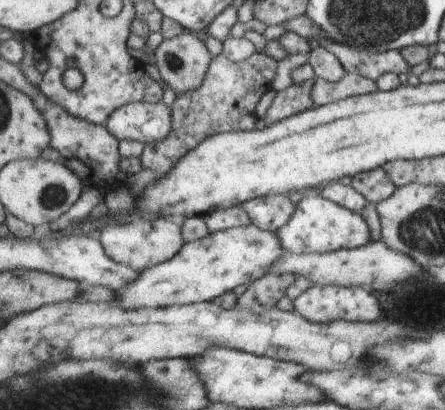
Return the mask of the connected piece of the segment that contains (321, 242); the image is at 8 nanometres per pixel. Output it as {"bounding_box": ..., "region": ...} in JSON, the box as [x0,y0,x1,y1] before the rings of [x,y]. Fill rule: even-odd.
{"bounding_box":[276,195,371,254],"region":[[[322,195],[302,199],[290,221],[276,233],[284,249],[293,254],[325,254],[338,249],[357,248],[371,241],[370,228],[361,213],[350,211]]]}

